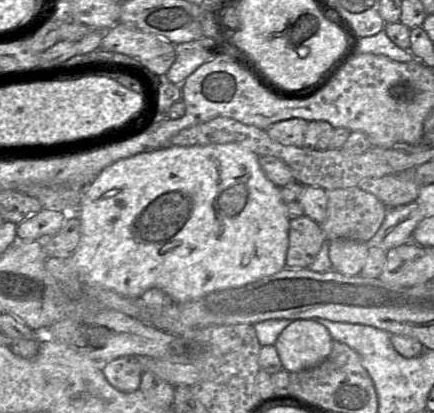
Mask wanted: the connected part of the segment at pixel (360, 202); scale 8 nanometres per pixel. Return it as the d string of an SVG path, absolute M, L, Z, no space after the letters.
M355 187L325 190L327 195L327 213L320 223L327 241L338 238L367 242L380 228L387 207L373 194Z

